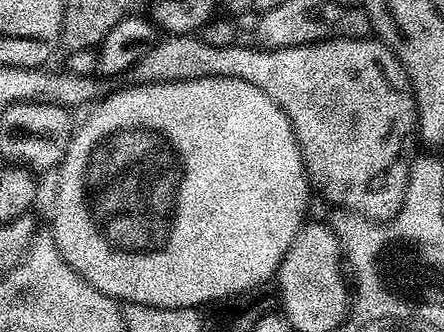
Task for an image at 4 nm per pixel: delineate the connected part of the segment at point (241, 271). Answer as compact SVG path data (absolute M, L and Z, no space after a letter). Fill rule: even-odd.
M201 77L193 81L126 86L120 91L112 90L90 108L91 116L80 127L78 124L74 128L63 162L57 168L59 184L55 187L55 220L49 224L49 230L55 237L55 248L61 257L65 257L67 264L85 277L93 289L122 303L157 309L199 309L274 280L285 253L289 253L289 245L293 245L300 227L308 218L309 180L289 117L285 117L282 109L268 95L261 93L257 85L233 77Z

